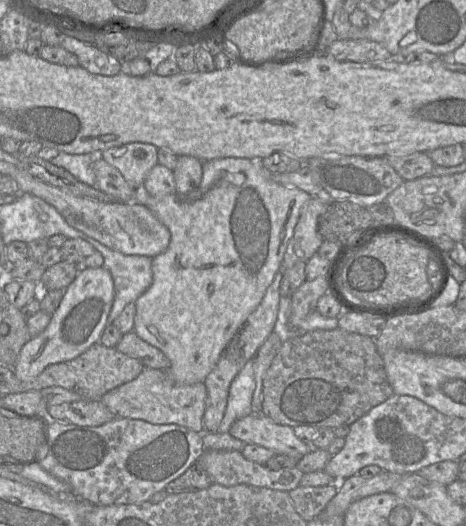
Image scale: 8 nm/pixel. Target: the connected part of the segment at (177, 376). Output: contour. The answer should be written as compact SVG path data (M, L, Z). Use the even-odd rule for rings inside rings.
M97 156L93 169L96 175L95 188L110 194L117 201L138 203L148 207L163 223L171 234L168 248L152 258L153 281L151 286L136 300L136 314L134 318L134 332L145 342L160 349L170 360L170 368L166 371L169 377L177 384L191 385L204 382L207 375L215 368L225 347L234 336L243 328L249 315L261 303L267 288L273 282L276 273L280 270L287 245L294 234L295 226L299 220L301 210L310 201L312 196L296 187L285 186L272 179L259 161L246 158L219 158L203 162L203 176L198 188L188 194L173 193L164 196L148 195L142 189L133 189L122 176L120 171Z

